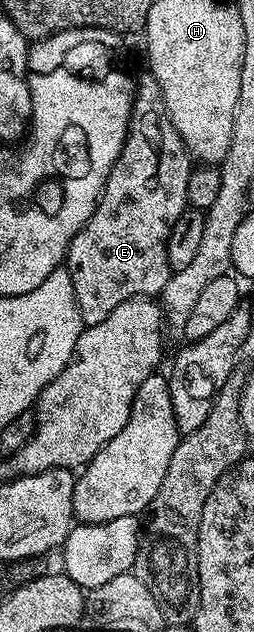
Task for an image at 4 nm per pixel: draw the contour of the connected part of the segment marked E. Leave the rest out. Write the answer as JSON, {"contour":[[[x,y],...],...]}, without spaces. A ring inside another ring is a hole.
{"contour":[[[144,73],[136,83],[136,100],[132,102],[132,116],[128,122],[128,136],[122,145],[122,153],[106,181],[100,200],[86,225],[70,241],[66,266],[74,285],[74,297],[78,301],[78,313],[84,327],[102,325],[122,301],[161,294],[173,269],[166,257],[166,241],[174,223],[188,207],[186,185],[190,185],[190,173],[194,160],[189,155],[178,129],[170,121],[158,89],[158,81],[150,73]]]}

